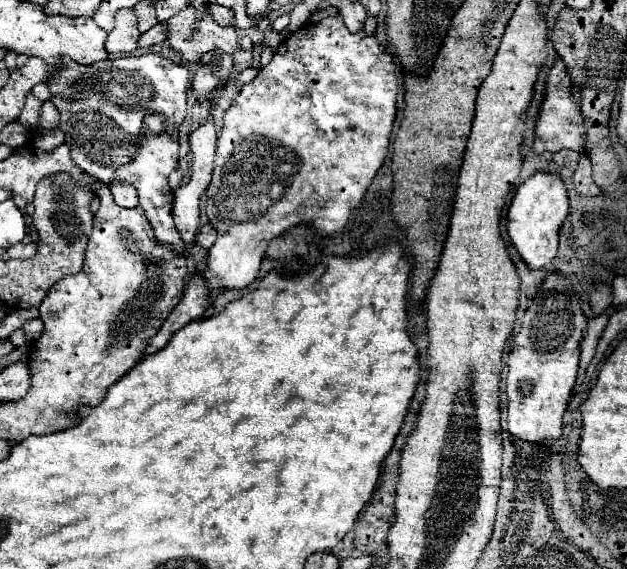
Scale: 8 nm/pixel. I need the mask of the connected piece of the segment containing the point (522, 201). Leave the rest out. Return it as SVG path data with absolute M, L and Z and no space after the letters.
M535 172L519 186L509 206L507 232L509 232L511 244L517 248L517 252L521 254L521 258L527 262L531 270L547 268L555 258L557 234L567 214L569 214L569 196L557 172Z

